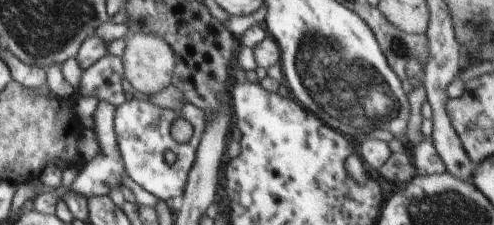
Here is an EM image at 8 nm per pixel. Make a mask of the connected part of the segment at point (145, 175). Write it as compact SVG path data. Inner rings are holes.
M137 98L119 105L115 108L115 134L127 175L160 200L177 204L185 194L187 175L193 166L195 153L205 130L205 118L202 108L188 101L180 111L156 107L150 100ZM178 117L186 119L196 129L194 145L180 145L172 139L170 127ZM166 152L174 152L177 155L177 160L173 164L168 163L165 158Z

